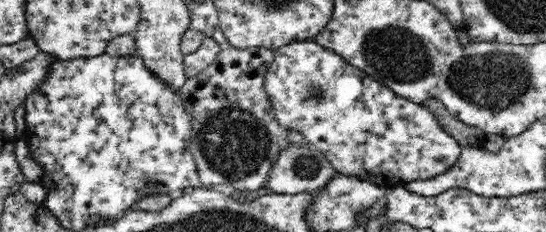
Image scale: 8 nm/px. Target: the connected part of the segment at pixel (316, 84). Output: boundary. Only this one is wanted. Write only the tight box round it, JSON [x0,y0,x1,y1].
[264,40,461,190]

